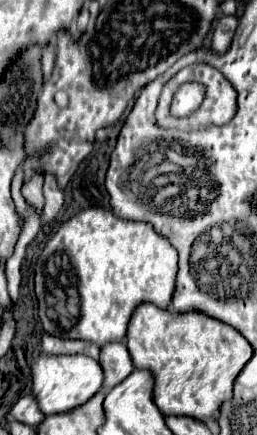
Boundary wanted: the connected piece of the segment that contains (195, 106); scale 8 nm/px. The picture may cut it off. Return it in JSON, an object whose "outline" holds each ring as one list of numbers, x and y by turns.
{"outline":[[185,82,173,96,171,112,177,118,187,118,195,110,199,110,203,100,205,100,205,86,199,82]]}

